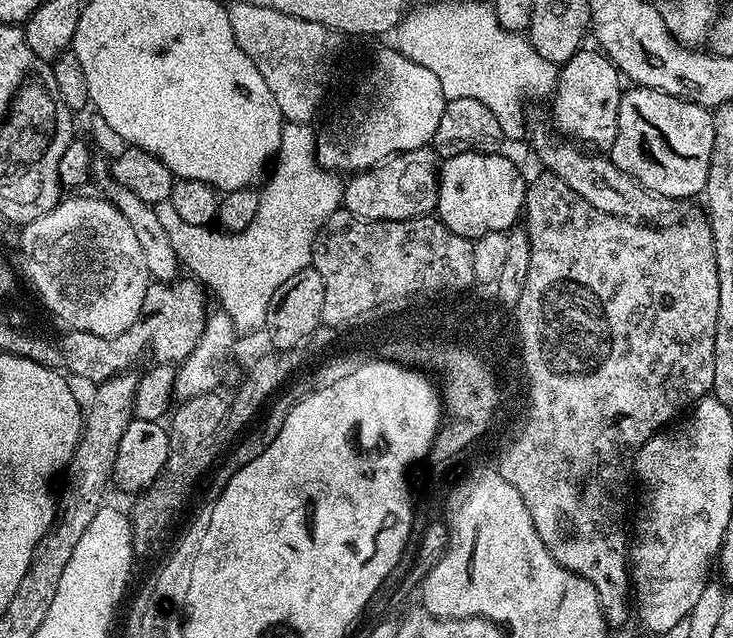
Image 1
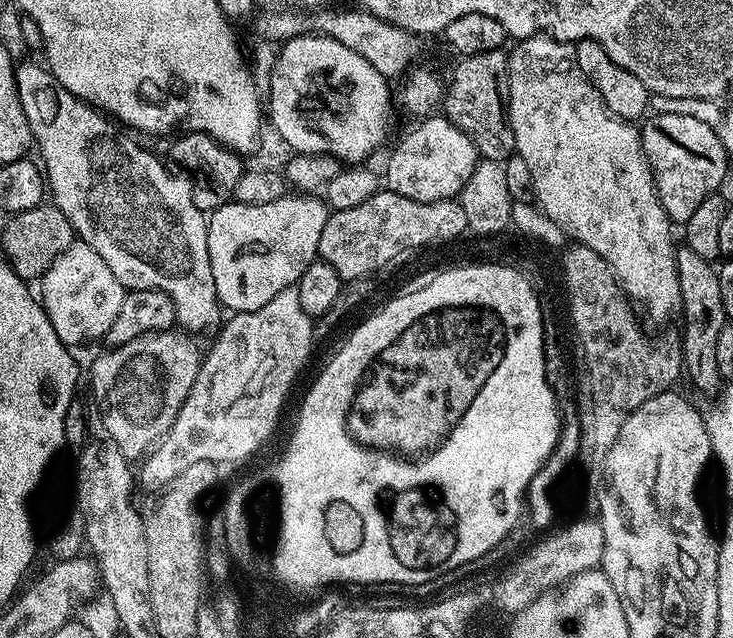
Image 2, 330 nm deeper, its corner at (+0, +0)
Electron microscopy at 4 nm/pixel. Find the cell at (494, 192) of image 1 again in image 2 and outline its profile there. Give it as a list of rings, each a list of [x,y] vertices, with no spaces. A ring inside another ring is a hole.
[[[432,114],[421,119],[413,132],[408,132],[396,144],[388,156],[387,191],[402,194],[402,198],[414,198],[414,202],[438,202],[459,197],[470,182],[478,163],[474,142],[462,134],[443,114]]]

